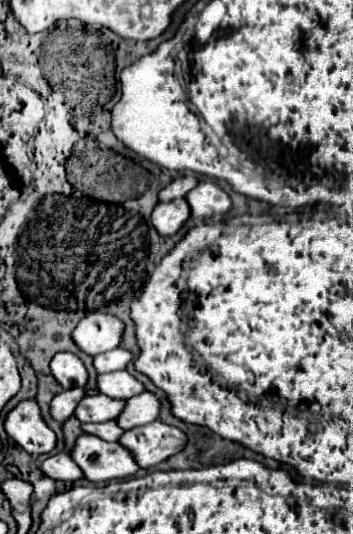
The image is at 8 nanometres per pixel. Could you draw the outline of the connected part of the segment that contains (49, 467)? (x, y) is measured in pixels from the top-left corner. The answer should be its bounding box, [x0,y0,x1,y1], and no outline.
[38,453,82,481]

